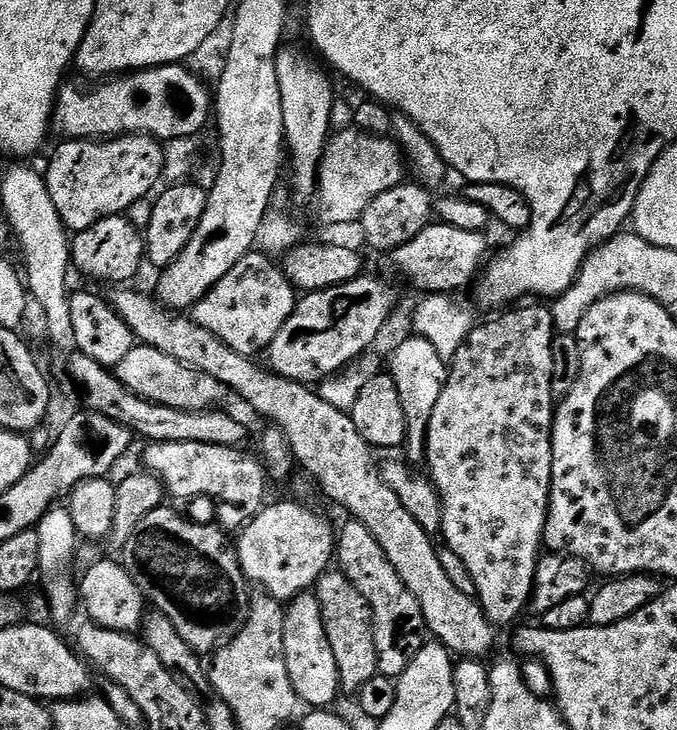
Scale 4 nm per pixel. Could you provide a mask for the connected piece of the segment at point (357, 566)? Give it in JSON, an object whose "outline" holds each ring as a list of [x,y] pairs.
{"outline":[[[351,518],[345,519],[344,529],[339,529],[336,541],[335,559],[339,571],[344,573],[350,582],[366,598],[372,611],[372,629],[374,630],[374,646],[378,654],[378,672],[381,676],[398,678],[414,662],[418,650],[426,642],[426,629],[422,618],[422,606],[418,606],[418,598],[406,590],[406,582],[398,578],[398,570],[390,566],[390,558],[382,554],[382,546],[362,526],[362,522]]]}

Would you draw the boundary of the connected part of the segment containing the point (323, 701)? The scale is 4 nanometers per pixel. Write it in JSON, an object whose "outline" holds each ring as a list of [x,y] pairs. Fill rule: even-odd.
{"outline":[[[301,594],[287,601],[286,630],[282,630],[282,650],[286,654],[286,670],[290,674],[290,686],[294,686],[294,694],[301,705],[309,704],[312,710],[328,710],[333,707],[336,695],[341,695],[338,662],[334,662],[334,650],[330,650],[330,638],[326,638],[326,630],[322,622],[322,606],[314,594]]]}

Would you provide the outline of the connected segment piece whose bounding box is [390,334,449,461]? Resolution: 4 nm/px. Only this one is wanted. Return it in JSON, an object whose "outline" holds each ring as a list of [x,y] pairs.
{"outline":[[[415,334],[403,342],[398,350],[394,350],[390,364],[390,375],[394,378],[394,386],[398,386],[398,398],[402,401],[402,414],[406,414],[408,437],[402,445],[403,451],[408,451],[409,461],[423,461],[428,446],[430,417],[434,414],[434,405],[442,394],[444,383],[448,381],[449,365],[438,354],[438,350],[430,346],[430,342]]]}

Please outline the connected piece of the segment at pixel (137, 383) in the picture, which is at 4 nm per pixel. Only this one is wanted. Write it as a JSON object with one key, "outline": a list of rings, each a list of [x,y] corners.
{"outline":[[[137,343],[118,362],[114,369],[117,378],[124,383],[135,396],[149,400],[152,404],[170,406],[187,412],[207,412],[215,409],[216,404],[226,395],[224,385],[219,384],[210,374],[192,368],[188,364],[178,362],[178,358],[170,358],[170,354],[162,354],[162,350],[152,348],[149,344]]]}

